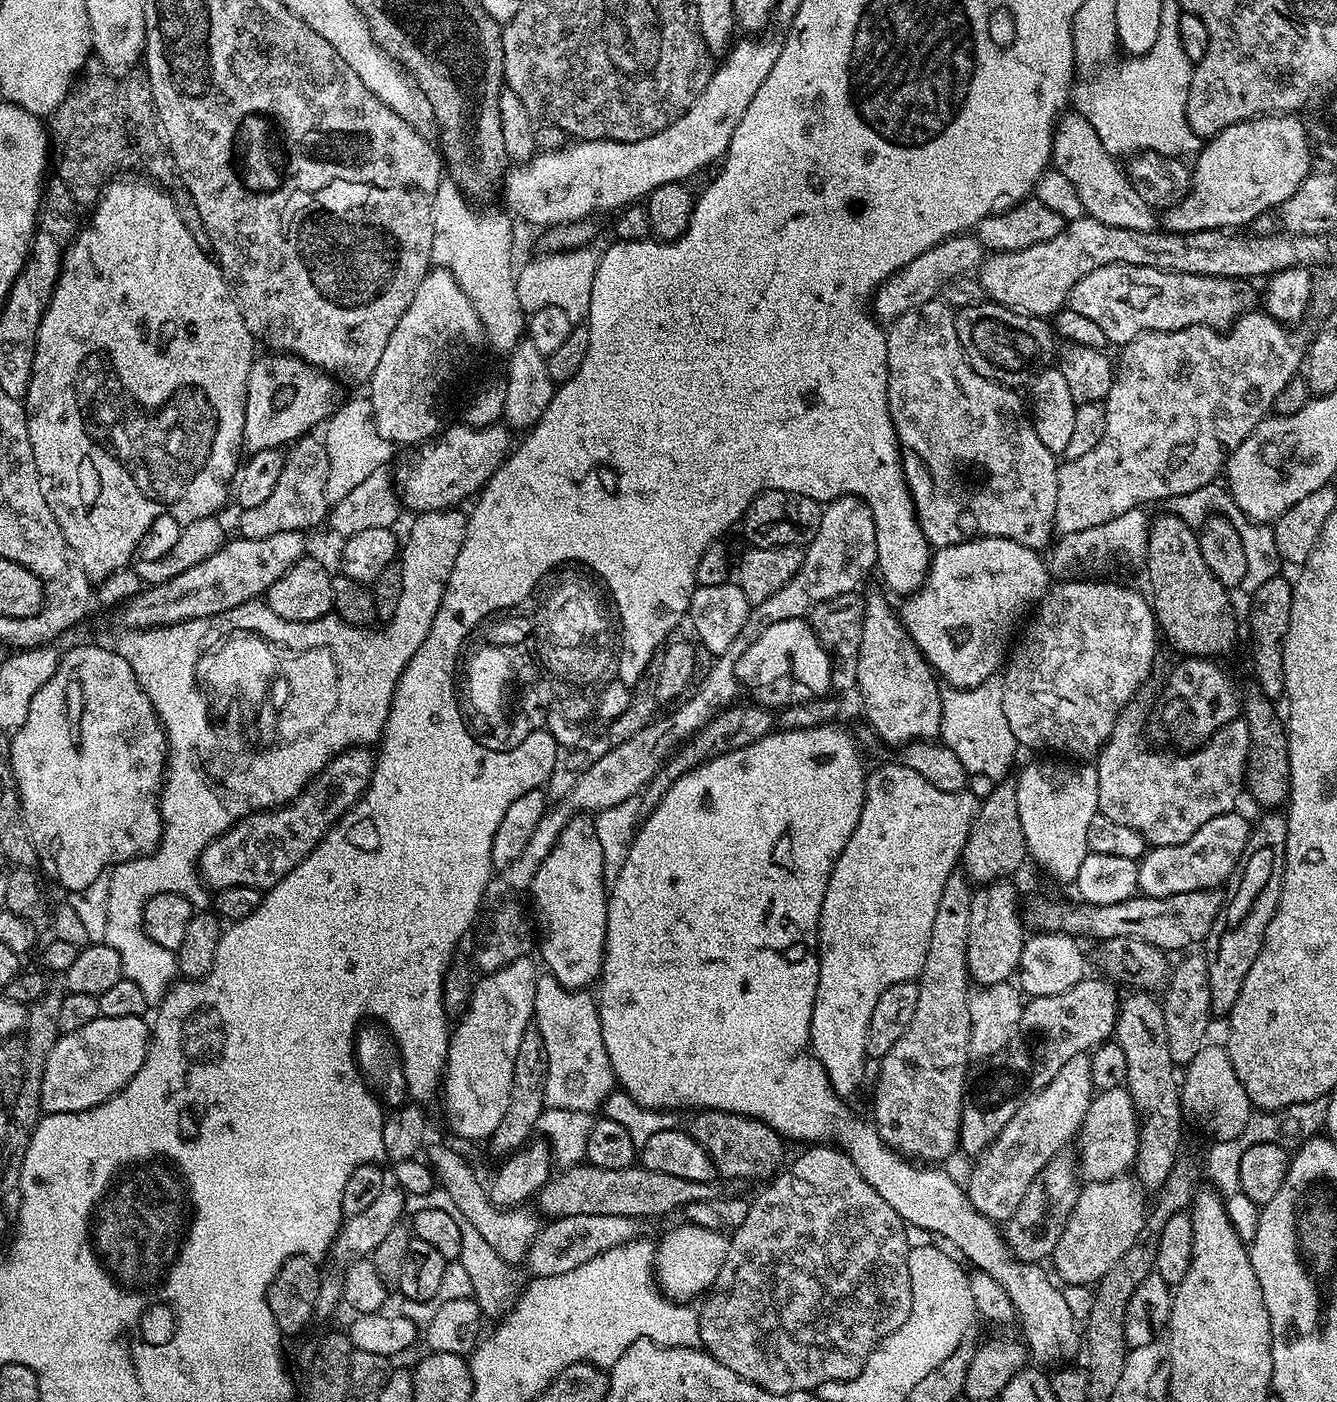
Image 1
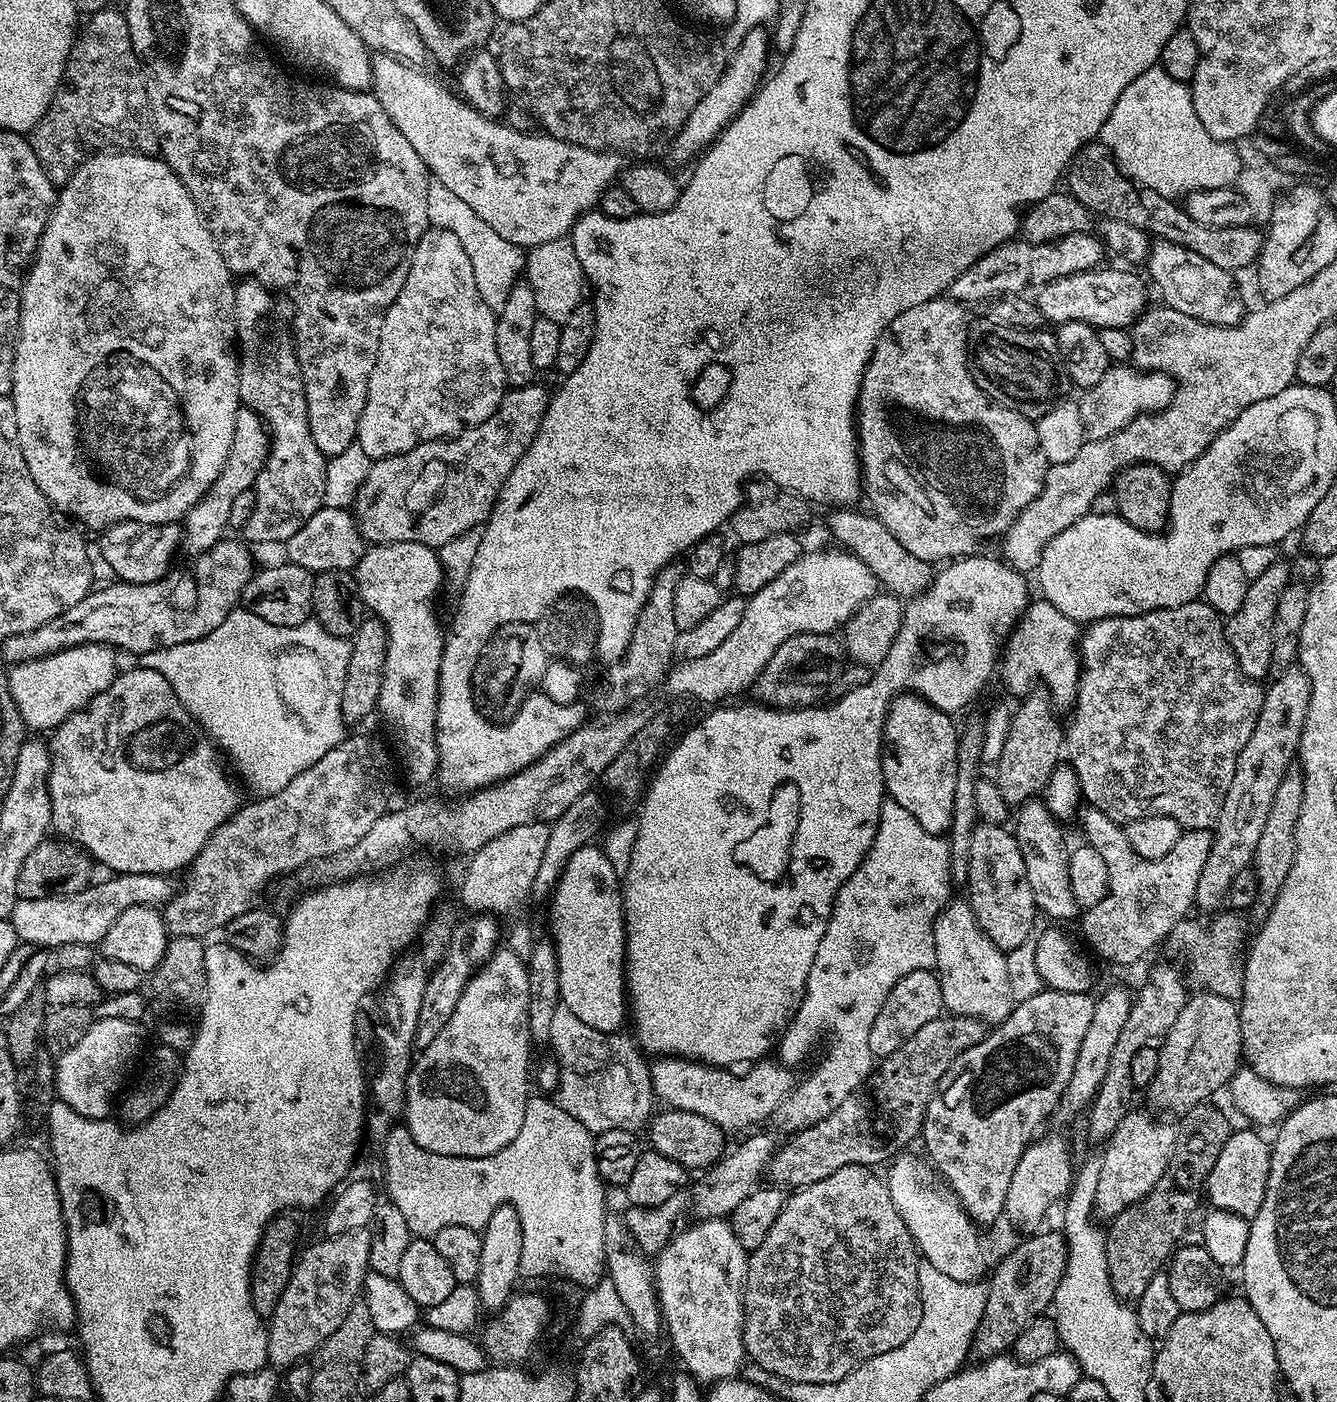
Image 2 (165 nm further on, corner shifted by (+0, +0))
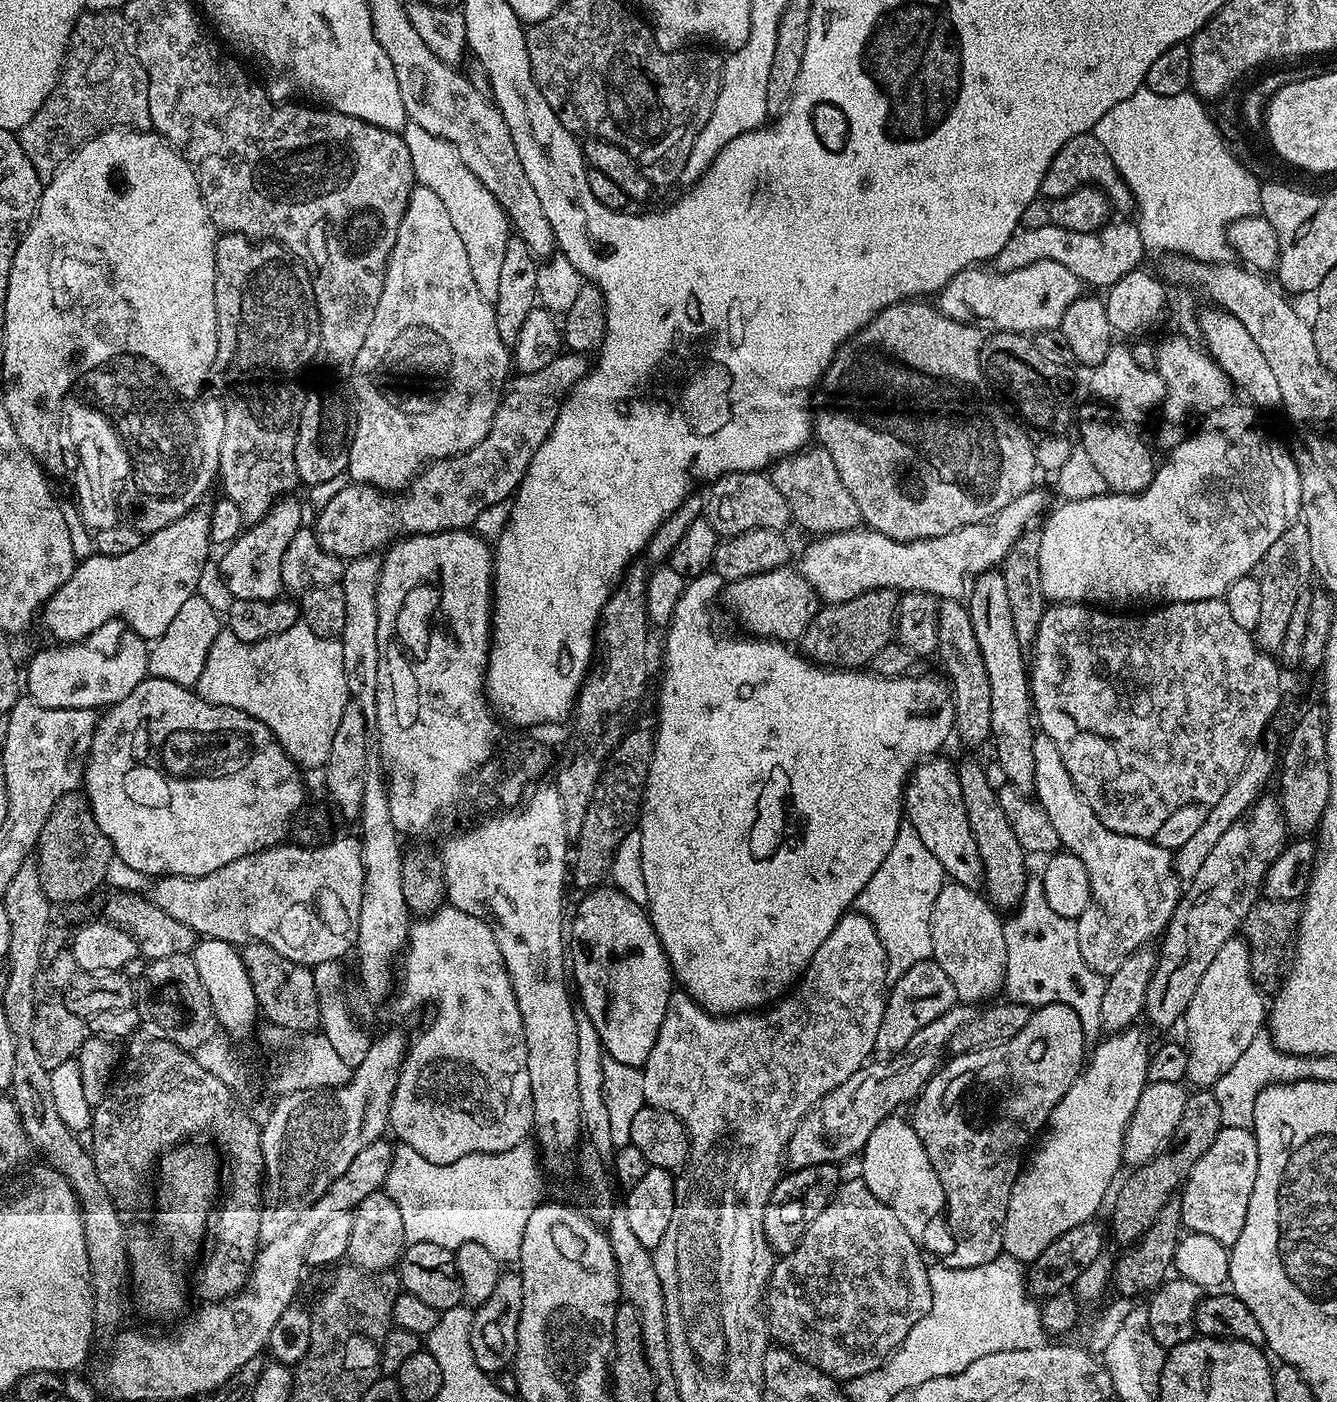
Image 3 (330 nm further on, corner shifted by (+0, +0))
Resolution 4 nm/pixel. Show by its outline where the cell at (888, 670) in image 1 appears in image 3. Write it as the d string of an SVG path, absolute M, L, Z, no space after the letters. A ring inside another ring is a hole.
M937 754L925 758L912 769L912 775L904 785L904 816L907 823L918 830L922 846L942 862L942 870L951 883L979 889L984 871L978 842L974 842L974 834L970 834L970 818L966 818L966 806L962 806L962 786L958 786L956 764L942 757Z

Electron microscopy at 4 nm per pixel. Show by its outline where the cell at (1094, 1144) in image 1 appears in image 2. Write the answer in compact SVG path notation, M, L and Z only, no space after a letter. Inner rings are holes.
M1197 991L1189 995L1182 1014L1159 1045L1158 1074L1146 1089L1146 1095L1160 1108L1183 1114L1205 1103L1229 1083L1242 1064L1240 1051L1240 1014L1237 1005L1213 992Z

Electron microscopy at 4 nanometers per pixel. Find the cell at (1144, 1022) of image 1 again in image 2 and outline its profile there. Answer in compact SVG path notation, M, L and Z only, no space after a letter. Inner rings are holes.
M1033 798L1019 805L1014 812L1014 835L1018 850L1022 850L1022 862L1026 865L1026 882L1030 882L1030 894L1034 894L1037 913L1049 916L1049 921L1072 920L1081 915L1082 909L1070 890L1070 844L1064 841L1061 823L1049 810L1043 799Z

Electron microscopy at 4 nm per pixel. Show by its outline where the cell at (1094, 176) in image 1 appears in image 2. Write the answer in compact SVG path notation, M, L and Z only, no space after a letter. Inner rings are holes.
M1156 240L1148 250L1147 268L1147 279L1156 283L1164 299L1161 301L1182 314L1190 314L1190 318L1198 318L1214 326L1230 326L1246 315L1244 300L1236 289L1237 277L1222 270L1222 266L1214 266L1214 262L1206 262L1202 254L1186 250L1186 246L1178 246L1169 240Z

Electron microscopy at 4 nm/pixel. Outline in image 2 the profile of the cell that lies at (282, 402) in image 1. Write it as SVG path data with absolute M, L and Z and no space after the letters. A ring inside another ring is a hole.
M241 406L234 418L234 442L230 442L230 454L226 454L226 462L222 462L222 470L218 478L202 494L199 502L185 514L182 521L182 548L191 554L199 554L210 550L229 531L230 509L238 499L238 494L249 491L255 485L258 474L268 457L270 437L268 429L260 415L252 409Z

